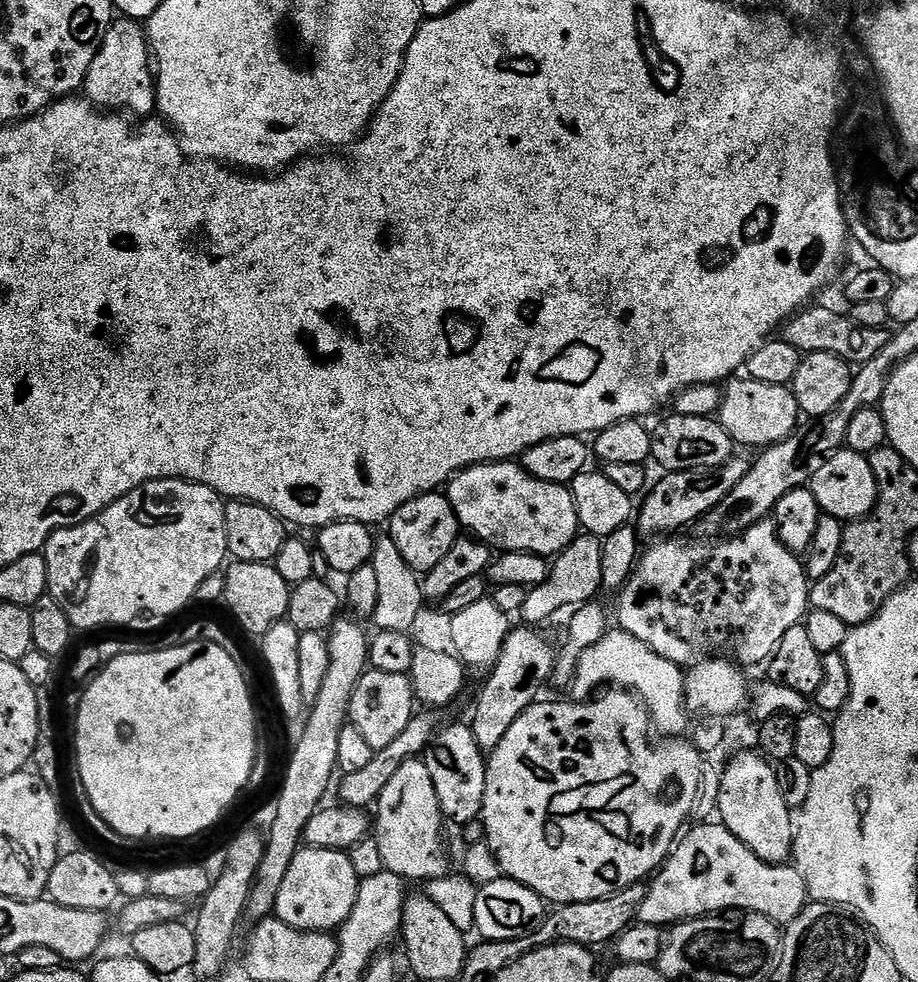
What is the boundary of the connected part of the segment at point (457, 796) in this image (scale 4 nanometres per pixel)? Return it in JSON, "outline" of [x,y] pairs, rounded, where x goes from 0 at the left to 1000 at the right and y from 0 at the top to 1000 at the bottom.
{"outline":[[[505,736],[478,742],[463,763],[462,775],[468,785],[468,792],[472,793],[480,830],[489,838],[497,838],[497,841],[522,834],[528,817],[531,777],[528,767],[520,760],[513,740]]]}

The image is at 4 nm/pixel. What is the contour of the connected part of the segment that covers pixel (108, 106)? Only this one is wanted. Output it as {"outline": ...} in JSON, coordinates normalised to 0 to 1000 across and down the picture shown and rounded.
{"outline":[[[123,19],[107,55],[102,55],[102,63],[98,63],[89,94],[96,105],[109,112],[145,114],[151,120],[164,119],[171,113],[168,62],[161,48],[161,34],[154,21]]]}

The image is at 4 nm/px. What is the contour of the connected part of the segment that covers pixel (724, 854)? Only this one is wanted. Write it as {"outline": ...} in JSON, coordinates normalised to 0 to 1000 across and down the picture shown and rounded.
{"outline":[[[783,837],[763,839],[759,843],[753,843],[751,842],[740,852],[728,875],[709,893],[704,919],[699,919],[697,924],[696,940],[735,943],[746,937],[789,931],[794,927],[825,929],[839,935],[847,943],[857,943],[865,935],[869,935],[869,931],[881,920],[881,915],[878,898],[866,882],[859,882],[857,879],[834,879],[830,874],[826,874],[826,870],[821,870],[821,866],[814,864],[796,845]]]}

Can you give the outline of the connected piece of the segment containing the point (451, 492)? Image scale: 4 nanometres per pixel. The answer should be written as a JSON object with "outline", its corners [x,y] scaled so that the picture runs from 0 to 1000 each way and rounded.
{"outline":[[[562,470],[517,473],[505,477],[488,490],[486,504],[495,523],[501,530],[502,539],[509,540],[517,549],[526,550],[546,563],[572,562],[605,568],[617,556],[623,554],[633,541],[622,500],[615,494],[582,487]]]}

